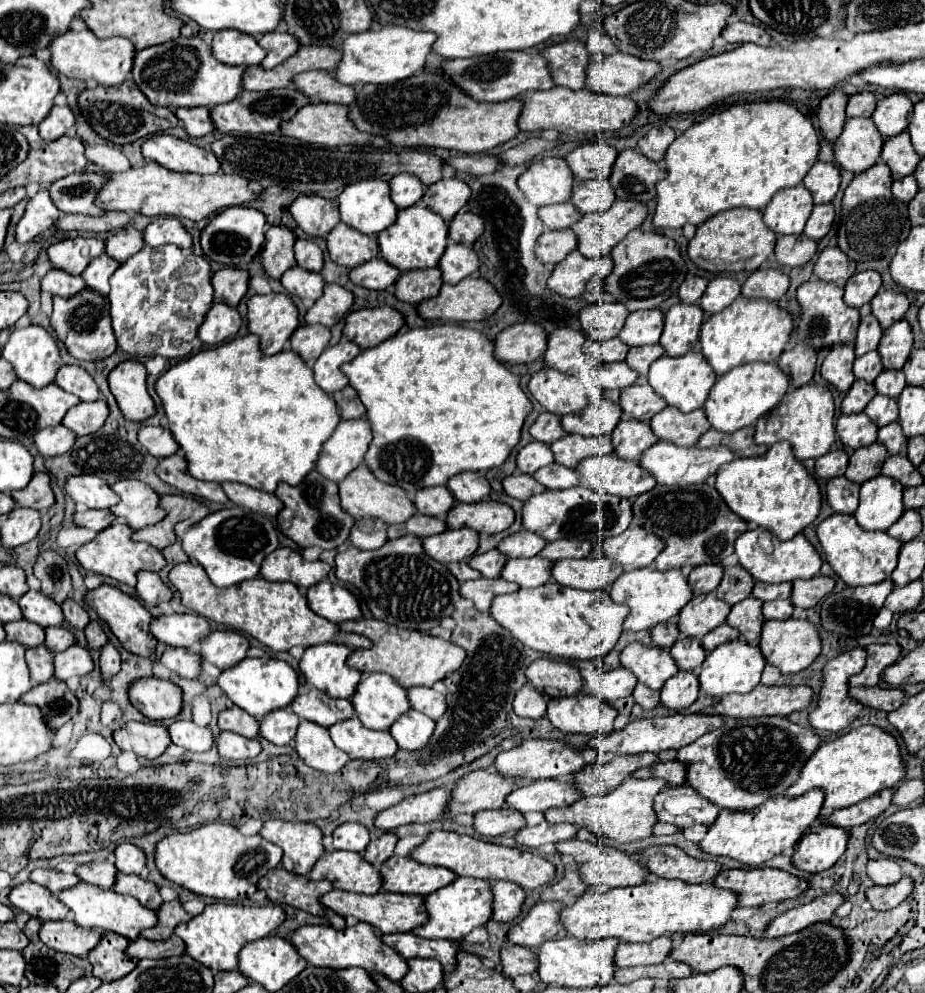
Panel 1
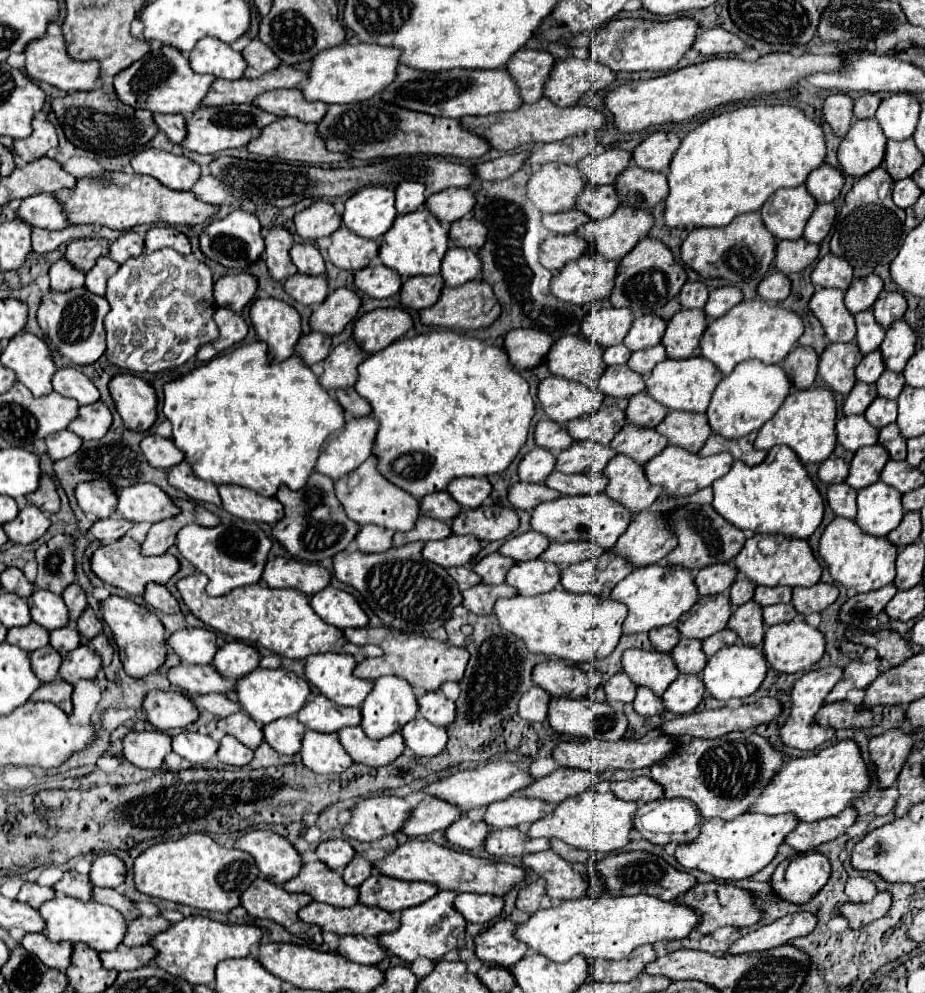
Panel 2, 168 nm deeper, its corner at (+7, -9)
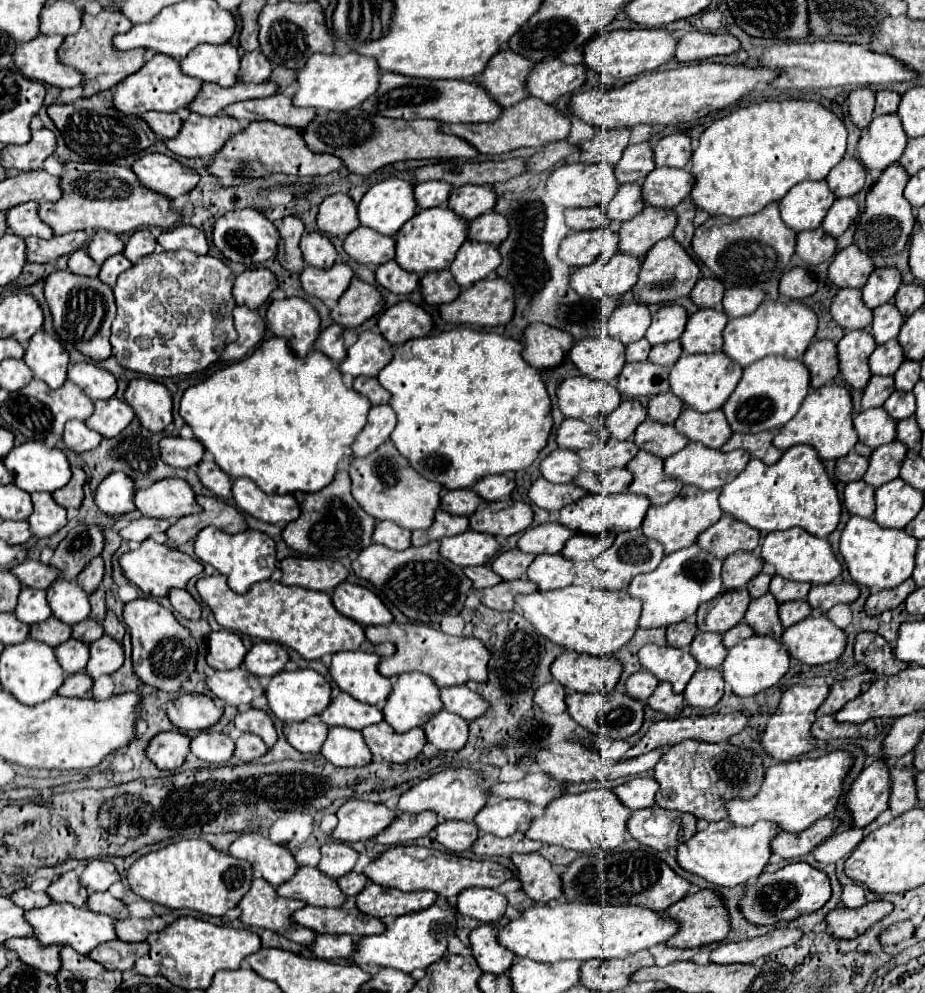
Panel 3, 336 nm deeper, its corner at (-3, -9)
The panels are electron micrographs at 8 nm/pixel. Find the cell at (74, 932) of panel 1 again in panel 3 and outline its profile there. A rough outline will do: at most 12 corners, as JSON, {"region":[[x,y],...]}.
{"region":[[10,938],[6,948],[48,974],[60,972],[62,946],[30,938]]}

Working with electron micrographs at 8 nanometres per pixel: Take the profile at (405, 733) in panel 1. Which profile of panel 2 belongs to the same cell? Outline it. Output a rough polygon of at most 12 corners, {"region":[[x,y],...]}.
{"region":[[416,716],[400,732],[416,756],[446,748],[446,728]]}

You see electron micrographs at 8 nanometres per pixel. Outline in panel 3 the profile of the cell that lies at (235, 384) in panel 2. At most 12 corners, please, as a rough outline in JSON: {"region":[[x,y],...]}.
{"region":[[272,336],[180,416],[232,478],[328,486],[370,402]]}

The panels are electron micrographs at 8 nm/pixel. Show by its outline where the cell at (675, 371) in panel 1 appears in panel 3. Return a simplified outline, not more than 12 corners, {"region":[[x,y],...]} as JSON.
{"region":[[726,354],[680,356],[670,392],[686,406],[722,408],[742,376]]}

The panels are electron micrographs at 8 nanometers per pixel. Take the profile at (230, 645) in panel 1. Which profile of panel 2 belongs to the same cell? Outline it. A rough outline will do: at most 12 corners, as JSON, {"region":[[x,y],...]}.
{"region":[[226,642],[214,656],[216,670],[240,680],[260,664],[258,648]]}

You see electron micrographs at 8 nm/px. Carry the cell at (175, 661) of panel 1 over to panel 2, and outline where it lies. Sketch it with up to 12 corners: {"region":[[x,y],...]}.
{"region":[[180,662],[168,672],[188,694],[226,694],[236,684],[212,664]]}

